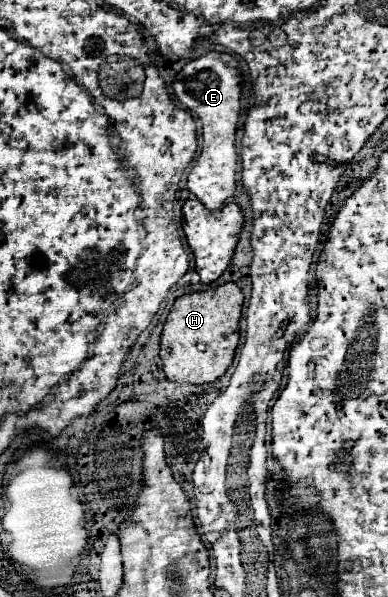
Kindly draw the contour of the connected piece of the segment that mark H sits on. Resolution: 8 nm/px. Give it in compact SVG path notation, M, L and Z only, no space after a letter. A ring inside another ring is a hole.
M225 282L215 290L203 290L203 292L193 292L185 294L175 300L167 322L163 326L163 336L161 336L161 362L163 362L163 372L171 382L187 382L187 384L207 384L215 382L221 378L227 368L233 362L237 344L239 344L239 320L241 320L241 308L243 308L243 292L235 282ZM199 344L205 344L207 350L201 352Z

